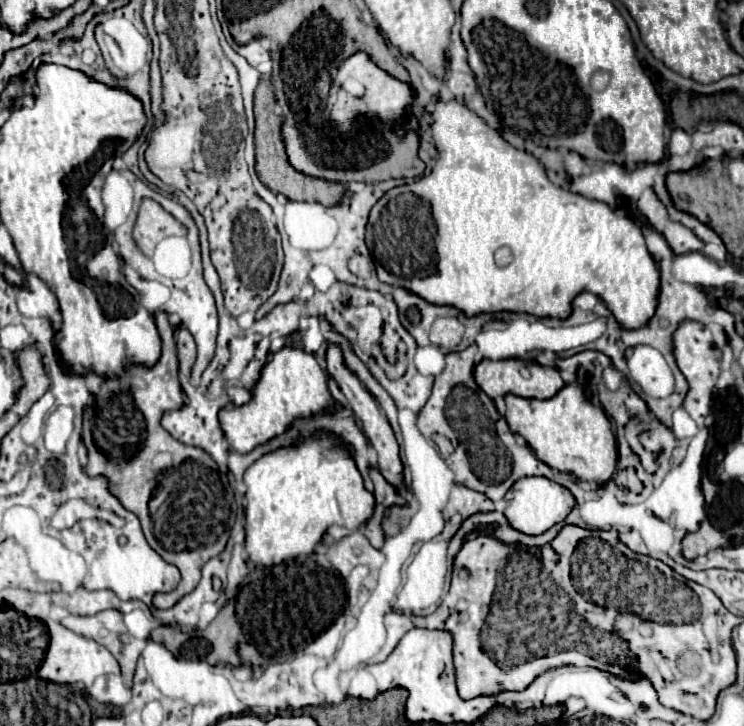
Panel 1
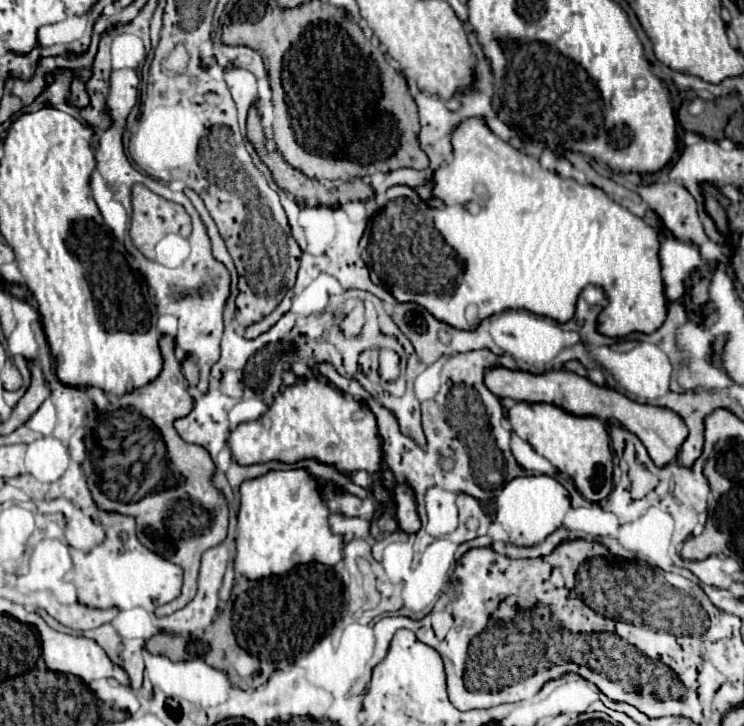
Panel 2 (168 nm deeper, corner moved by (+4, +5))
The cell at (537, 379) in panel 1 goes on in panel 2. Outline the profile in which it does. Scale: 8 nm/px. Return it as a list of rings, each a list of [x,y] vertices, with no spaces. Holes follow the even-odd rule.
[[[495,367],[485,375],[485,385],[497,397],[511,397],[513,401],[525,401],[525,403],[551,403],[573,415],[599,417],[603,421],[617,421],[621,427],[635,433],[643,441],[643,445],[647,447],[657,467],[665,467],[667,463],[677,459],[677,453],[689,433],[681,417],[677,417],[677,413],[665,407],[635,403],[623,393],[607,385],[595,385],[587,377],[579,377],[577,373],[571,373],[567,369],[561,369],[561,371],[555,369],[543,375],[533,375],[525,371],[511,371],[505,367]]]

